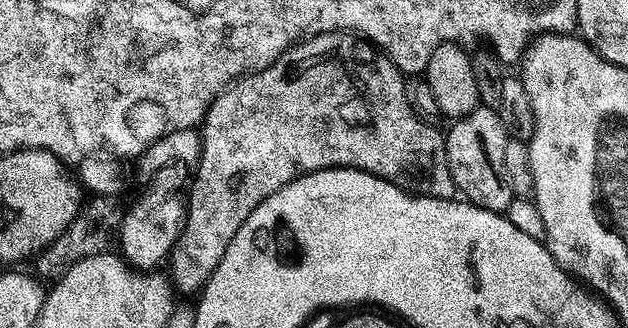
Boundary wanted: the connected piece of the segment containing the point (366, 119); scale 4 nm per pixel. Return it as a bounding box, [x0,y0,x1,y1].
[171,32,458,293]

